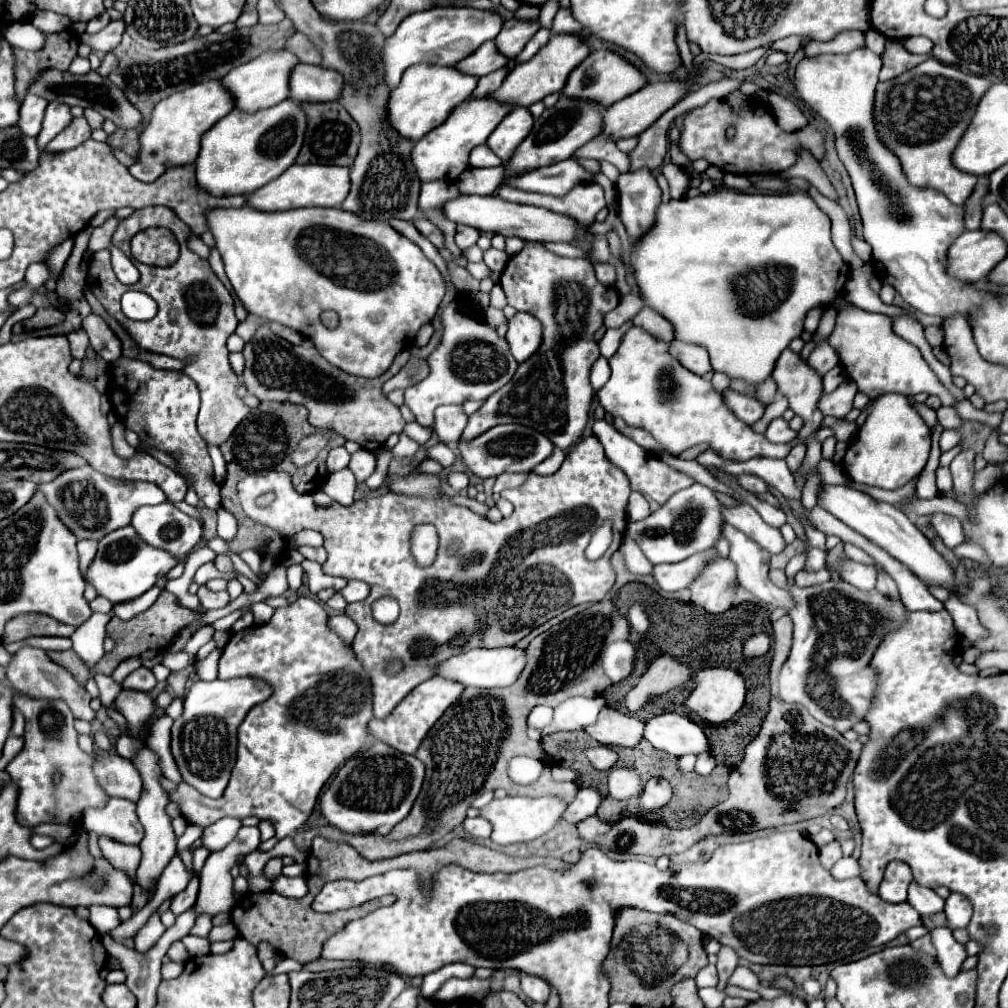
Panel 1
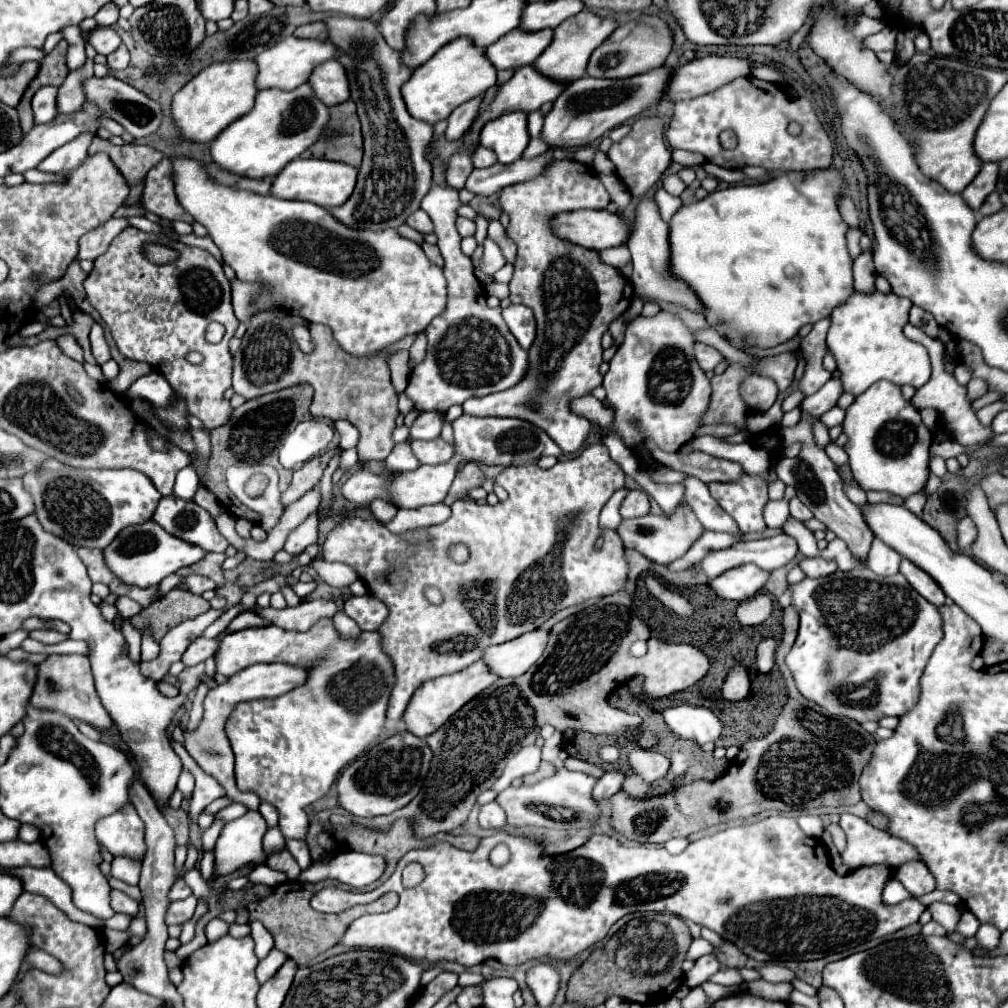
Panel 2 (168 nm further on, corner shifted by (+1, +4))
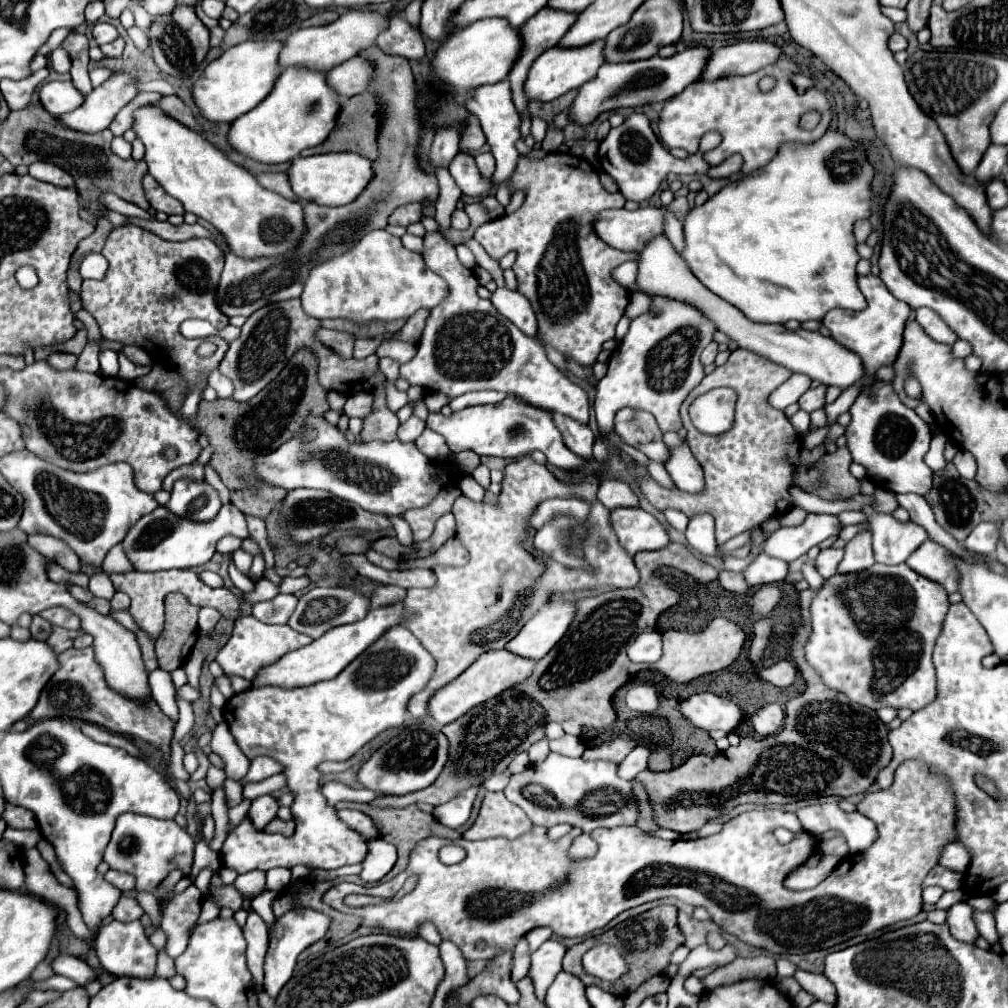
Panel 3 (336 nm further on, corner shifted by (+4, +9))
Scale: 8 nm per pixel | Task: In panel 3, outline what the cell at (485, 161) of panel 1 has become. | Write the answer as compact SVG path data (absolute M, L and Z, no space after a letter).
M479 152L477 156L475 156L475 160L477 160L477 166L479 166L479 170L481 170L481 174L483 176L493 176L493 170L495 170L495 158L493 158L493 154L491 152Z

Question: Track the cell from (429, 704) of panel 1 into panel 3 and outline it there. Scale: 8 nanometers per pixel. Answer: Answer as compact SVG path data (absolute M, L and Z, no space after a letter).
M505 650L485 652L483 656L479 656L475 660L475 664L471 664L471 668L467 668L463 672L463 676L457 676L455 680L451 680L451 684L447 684L447 688L439 688L439 692L435 692L435 696L431 696L431 704L427 706L429 716L433 720L437 720L439 724L449 724L451 720L457 720L467 710L471 710L473 706L479 706L485 700L501 694L505 688L511 688L511 686L523 682L531 674L533 666L535 666L535 660L527 660L527 658L515 656Z

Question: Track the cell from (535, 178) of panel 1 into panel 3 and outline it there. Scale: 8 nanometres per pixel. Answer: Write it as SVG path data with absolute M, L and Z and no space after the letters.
M457 154L449 166L449 172L465 196L483 196L493 186L493 180L481 176L475 158L467 154Z

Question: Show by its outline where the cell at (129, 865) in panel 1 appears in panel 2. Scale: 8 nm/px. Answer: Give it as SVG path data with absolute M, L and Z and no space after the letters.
M118 857L112 861L112 877L120 879L128 885L138 885L140 879L140 863L138 861L128 861L124 857Z

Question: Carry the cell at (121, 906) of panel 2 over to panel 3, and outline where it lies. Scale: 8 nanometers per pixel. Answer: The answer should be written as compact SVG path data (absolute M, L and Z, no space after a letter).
M121 896L121 898L119 898L119 902L115 904L113 912L111 912L111 916L113 916L115 920L119 920L119 922L139 920L139 918L141 918L141 914L143 914L141 906L139 906L133 898L129 898L129 896Z

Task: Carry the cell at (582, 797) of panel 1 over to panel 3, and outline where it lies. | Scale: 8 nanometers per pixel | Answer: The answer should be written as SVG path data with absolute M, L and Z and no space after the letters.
M645 746L633 748L619 764L619 770L617 770L619 776L623 776L625 780L633 780L641 770L647 768L647 758L649 758L649 750Z

